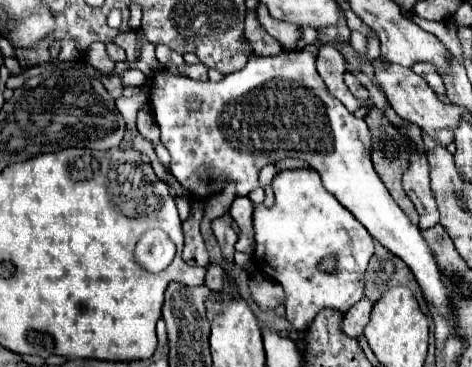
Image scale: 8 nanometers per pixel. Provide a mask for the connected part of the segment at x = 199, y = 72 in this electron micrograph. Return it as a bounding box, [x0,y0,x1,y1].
[172,62,208,80]

